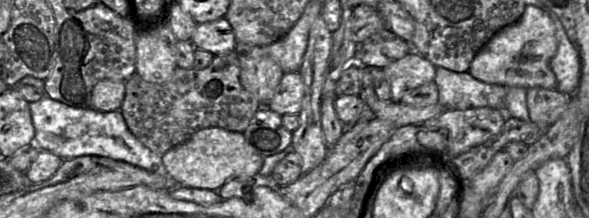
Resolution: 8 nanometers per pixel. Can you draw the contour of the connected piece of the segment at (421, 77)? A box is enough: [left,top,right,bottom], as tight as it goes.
[382,53,435,102]

